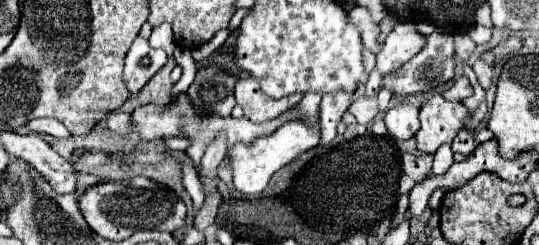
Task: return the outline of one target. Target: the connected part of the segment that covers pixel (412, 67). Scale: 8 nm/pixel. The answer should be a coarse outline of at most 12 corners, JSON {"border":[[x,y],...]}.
{"border":[[450,34],[424,36],[384,86],[398,96],[426,92],[454,76]]}

